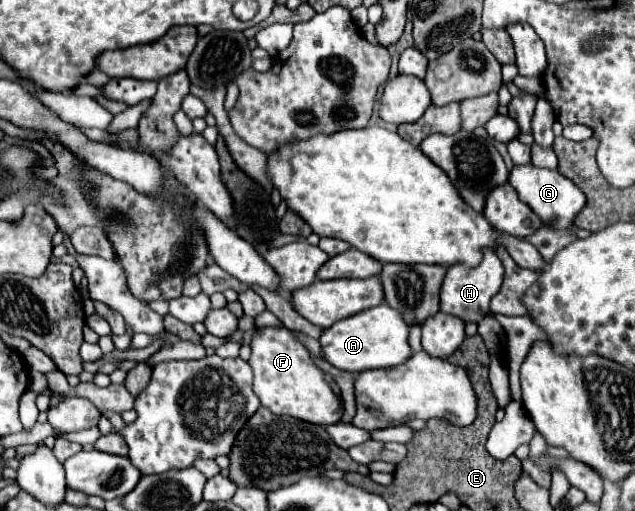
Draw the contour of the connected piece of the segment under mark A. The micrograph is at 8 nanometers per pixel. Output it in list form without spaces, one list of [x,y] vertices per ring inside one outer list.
[[[386,303],[372,307],[372,311],[362,311],[348,319],[336,321],[332,327],[322,331],[318,341],[322,347],[322,359],[348,373],[394,367],[404,363],[412,355],[412,349],[408,345],[408,325],[402,321],[400,313],[392,311],[392,307],[388,307]]]

